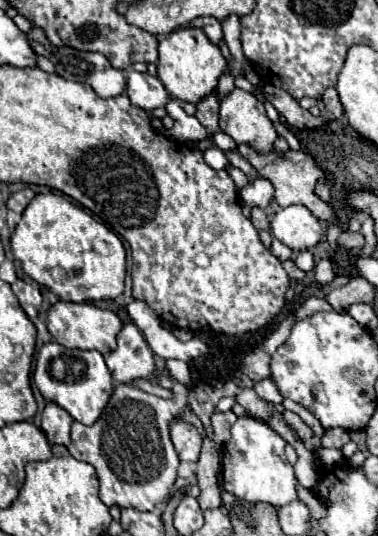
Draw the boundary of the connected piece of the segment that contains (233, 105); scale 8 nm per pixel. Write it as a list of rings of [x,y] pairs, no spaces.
[[[234,88],[220,102],[220,130],[228,134],[236,144],[248,144],[258,154],[274,150],[278,138],[274,124],[266,116],[264,104],[254,94]]]

